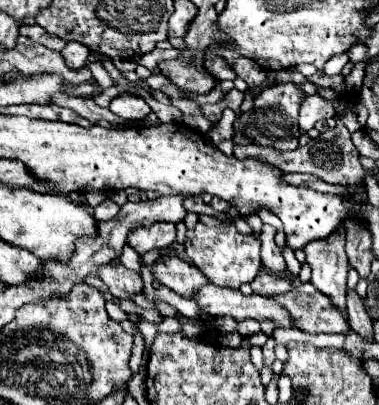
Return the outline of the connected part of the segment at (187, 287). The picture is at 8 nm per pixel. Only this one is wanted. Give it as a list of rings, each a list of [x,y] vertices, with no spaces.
[[[176,255],[154,263],[152,271],[154,271],[154,279],[158,279],[162,285],[170,287],[172,291],[176,291],[186,299],[194,299],[198,289],[210,283],[210,279],[206,279],[206,275],[196,265],[182,261]]]

